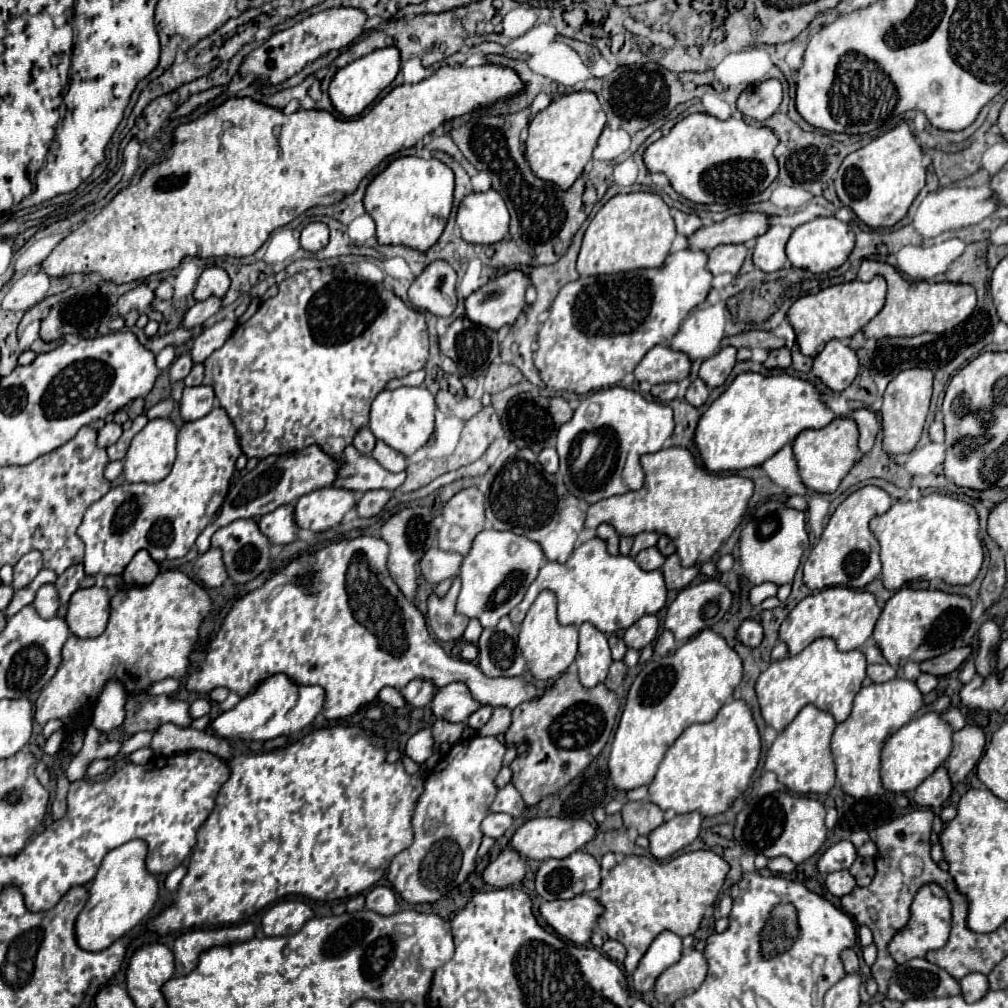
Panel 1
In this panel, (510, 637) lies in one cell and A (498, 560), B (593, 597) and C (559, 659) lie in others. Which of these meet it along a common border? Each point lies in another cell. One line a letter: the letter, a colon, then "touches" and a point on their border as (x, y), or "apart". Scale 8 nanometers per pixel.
A: touches (497, 624)
B: touches (512, 622)
C: touches (520, 651)

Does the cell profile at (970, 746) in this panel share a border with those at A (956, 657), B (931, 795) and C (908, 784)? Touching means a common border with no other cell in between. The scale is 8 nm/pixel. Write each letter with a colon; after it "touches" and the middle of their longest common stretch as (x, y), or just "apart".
A: apart
B: touches (948, 775)
C: touches (952, 747)

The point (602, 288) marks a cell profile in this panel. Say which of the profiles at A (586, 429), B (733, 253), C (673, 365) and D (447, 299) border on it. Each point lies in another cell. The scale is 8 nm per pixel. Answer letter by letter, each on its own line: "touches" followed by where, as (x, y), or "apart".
A: touches (600, 389)
B: touches (707, 266)
C: touches (648, 351)
D: apart

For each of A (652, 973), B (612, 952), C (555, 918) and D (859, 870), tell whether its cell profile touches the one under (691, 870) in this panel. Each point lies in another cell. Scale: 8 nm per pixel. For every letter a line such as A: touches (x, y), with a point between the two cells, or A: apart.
A: touches (649, 946)
B: touches (623, 945)
C: touches (602, 911)
D: apart

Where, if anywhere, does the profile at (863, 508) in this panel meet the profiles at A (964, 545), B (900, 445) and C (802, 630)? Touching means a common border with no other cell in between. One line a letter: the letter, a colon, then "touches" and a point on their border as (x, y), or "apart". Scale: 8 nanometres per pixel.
A: touches (877, 538)
B: apart
C: touches (840, 585)

